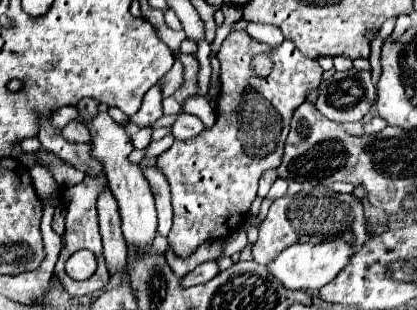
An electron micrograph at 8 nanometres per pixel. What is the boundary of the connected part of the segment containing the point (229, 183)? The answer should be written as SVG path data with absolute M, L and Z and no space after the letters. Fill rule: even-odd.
M233 32L225 38L217 56L221 60L221 94L217 98L215 124L203 130L195 140L175 140L169 150L157 156L157 164L165 172L173 194L173 226L169 232L169 244L181 258L191 256L203 242L227 238L235 232L235 228L241 228L241 224L247 220L251 202L257 198L257 182L261 174L269 168L277 168L283 158L289 120L295 108L322 81L323 70L318 61L299 54L291 40L284 40L281 46L271 48L267 44L255 42L247 32ZM261 52L271 54L271 60L275 64L269 78L255 78L251 72L251 60Z

